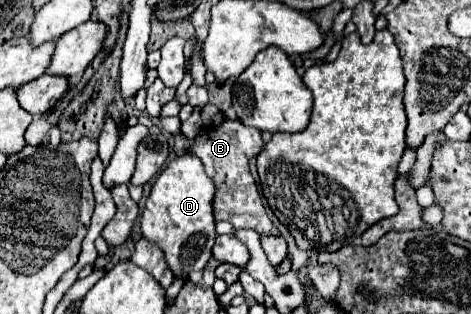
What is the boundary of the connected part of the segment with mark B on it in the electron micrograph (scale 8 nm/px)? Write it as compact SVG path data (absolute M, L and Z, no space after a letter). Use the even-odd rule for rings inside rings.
M226 119L220 127L204 129L194 139L192 151L200 161L204 163L204 171L210 179L216 183L216 199L214 199L214 217L216 221L230 221L234 229L240 227L252 227L264 237L278 237L280 231L272 225L268 219L262 197L258 193L258 187L254 183L254 177L250 175L248 161L250 157L256 157L262 149L262 133L254 127L244 127L238 119Z

